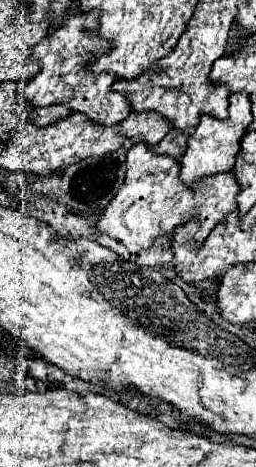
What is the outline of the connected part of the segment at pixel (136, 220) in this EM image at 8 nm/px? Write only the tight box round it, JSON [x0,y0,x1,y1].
[97,143,239,253]

